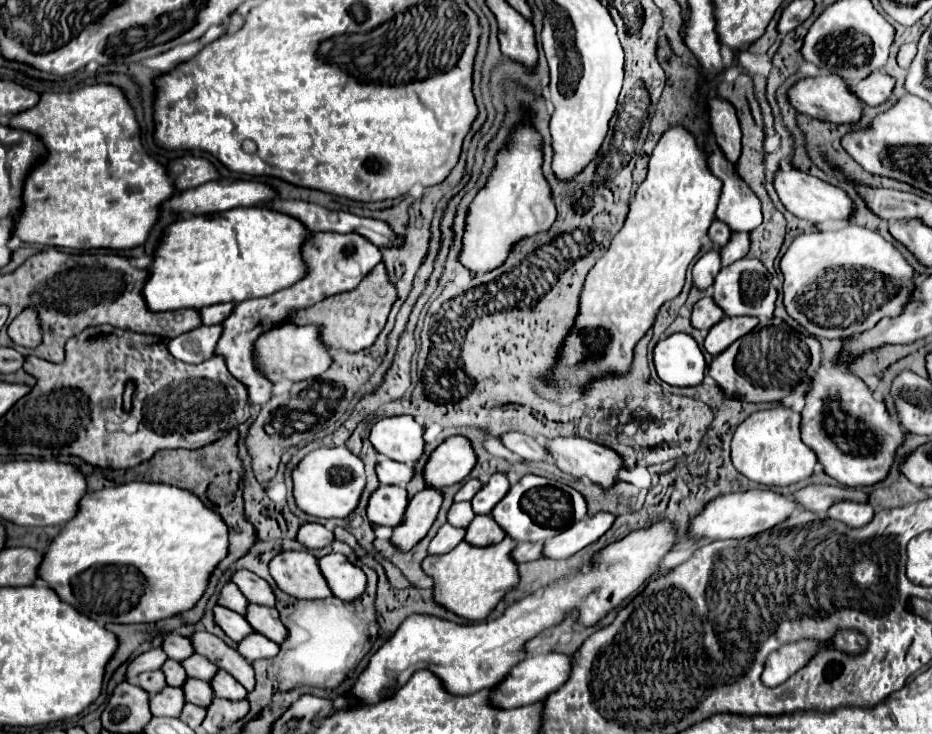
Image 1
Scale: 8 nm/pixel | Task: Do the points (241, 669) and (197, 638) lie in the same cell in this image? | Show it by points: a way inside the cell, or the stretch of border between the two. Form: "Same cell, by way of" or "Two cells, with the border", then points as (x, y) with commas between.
Same cell, by way of (214, 648)

